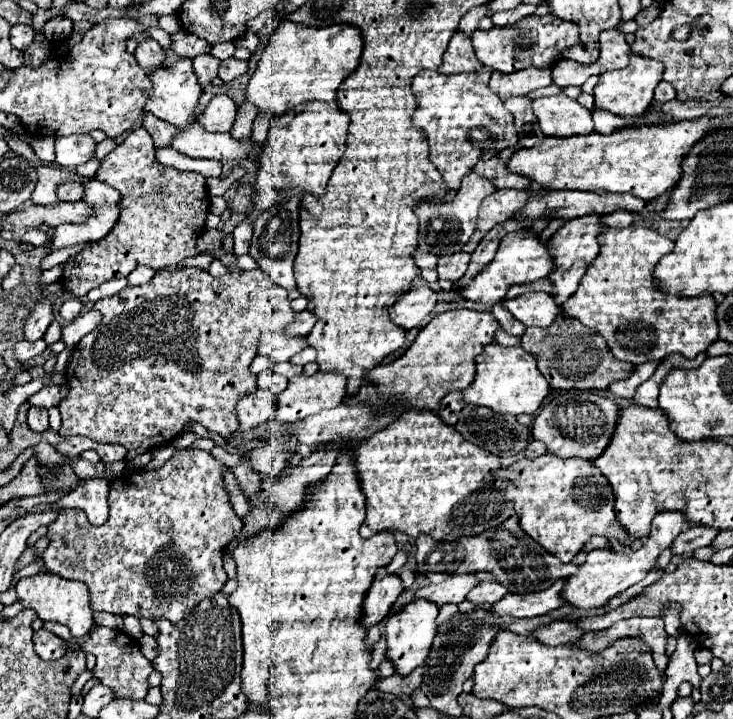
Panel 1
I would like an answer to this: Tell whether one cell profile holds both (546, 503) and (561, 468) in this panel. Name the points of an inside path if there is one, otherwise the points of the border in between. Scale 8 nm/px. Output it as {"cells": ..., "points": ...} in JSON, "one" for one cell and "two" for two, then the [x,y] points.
{"cells":"one","points":[[546,487]]}

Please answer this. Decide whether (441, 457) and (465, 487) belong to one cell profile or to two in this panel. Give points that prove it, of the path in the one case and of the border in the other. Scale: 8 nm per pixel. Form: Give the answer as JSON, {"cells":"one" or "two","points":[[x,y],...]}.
{"cells":"one","points":[[461,487]]}

